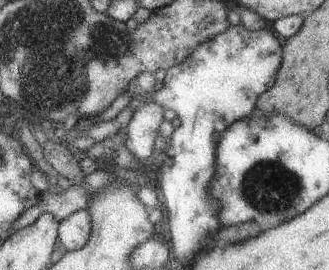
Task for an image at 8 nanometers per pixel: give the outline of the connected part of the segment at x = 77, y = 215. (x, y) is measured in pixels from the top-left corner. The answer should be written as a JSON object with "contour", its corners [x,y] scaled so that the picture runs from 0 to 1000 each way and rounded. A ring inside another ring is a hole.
{"contour":[[[246,774],[179,826],[173,881],[204,926],[234,926],[261,907],[277,863],[274,785],[264,774]]]}

